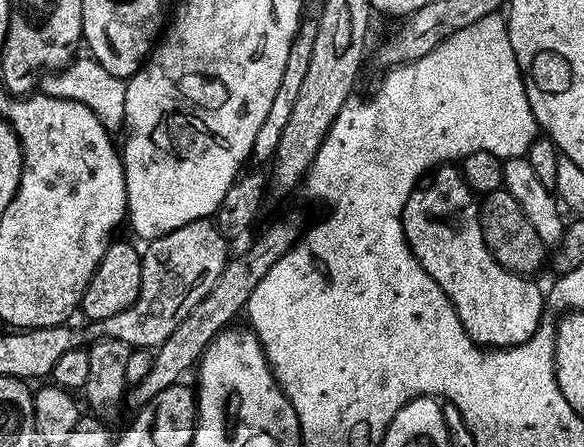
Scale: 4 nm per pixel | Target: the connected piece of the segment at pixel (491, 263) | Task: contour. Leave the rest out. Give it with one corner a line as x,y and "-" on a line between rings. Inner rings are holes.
443,165
422,176
417,187
408,197
402,210
402,228
406,243
412,249
414,258
420,261
421,267
430,274
440,285
441,294
447,295
462,322
463,329
473,343
483,349
501,349
515,347
543,323
542,307
544,311
544,291
537,287
533,278
517,275
504,269
492,257
488,245
484,241
480,207
470,186
464,181
461,170
454,165

